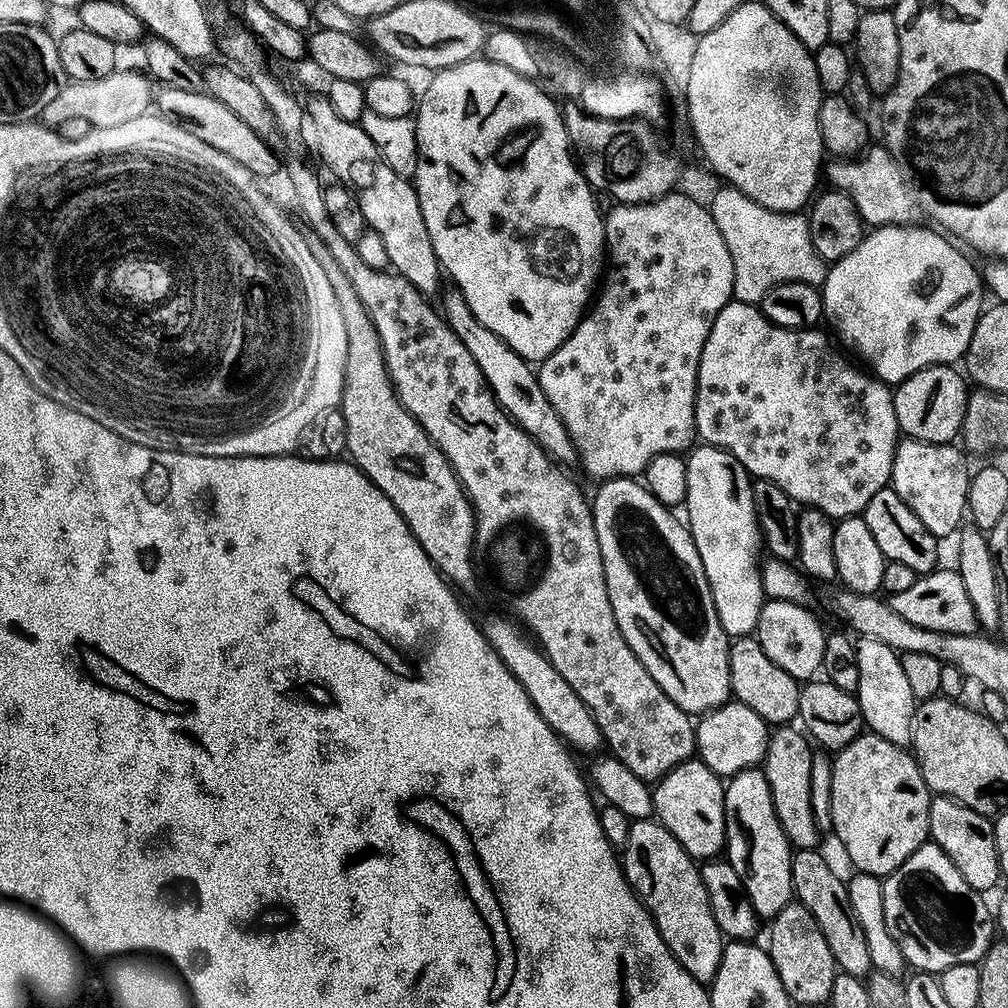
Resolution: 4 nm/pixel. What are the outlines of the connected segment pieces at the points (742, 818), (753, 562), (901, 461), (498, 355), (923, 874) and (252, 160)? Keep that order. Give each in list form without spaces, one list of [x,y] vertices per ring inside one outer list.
[[[759,767],[736,773],[724,786],[724,842],[726,859],[742,878],[742,886],[754,906],[757,916],[771,918],[793,903],[792,858],[794,849],[778,822],[766,782]]]
[[[701,443],[693,447],[686,459],[686,523],[694,538],[694,546],[698,546],[698,558],[702,558],[702,570],[706,574],[718,618],[722,622],[724,633],[730,638],[751,636],[755,633],[758,614],[766,599],[761,565],[758,563],[762,556],[762,537],[752,497],[753,477],[749,476],[748,471],[732,455],[715,444]]]
[[[901,439],[896,446],[890,486],[922,518],[922,526],[938,538],[945,538],[961,527],[968,507],[970,468],[964,465],[965,453],[955,443],[927,444],[921,440]]]
[[[445,283],[442,288],[443,296],[442,315],[444,319],[447,320],[450,330],[454,330],[454,334],[458,334],[462,346],[466,346],[466,350],[470,350],[474,362],[478,362],[478,370],[482,370],[490,390],[496,396],[496,401],[506,415],[526,434],[533,436],[548,451],[548,455],[553,460],[564,466],[568,466],[571,460],[573,463],[578,456],[577,450],[572,445],[571,438],[568,437],[568,431],[562,418],[556,413],[554,406],[550,406],[550,398],[546,398],[546,394],[542,390],[537,369],[524,357],[518,355],[505,340],[498,338],[498,334],[494,334],[494,330],[486,330],[486,326],[482,326],[482,322],[478,322],[478,318],[474,318],[474,310],[470,310],[466,298],[455,284]]]
[[[926,842],[914,850],[882,883],[886,926],[913,969],[939,974],[950,966],[979,965],[994,939],[993,909],[938,845]]]
[[[164,86],[155,93],[154,104],[165,117],[175,118],[194,134],[194,138],[202,138],[202,142],[206,142],[219,152],[234,158],[239,164],[250,169],[253,176],[260,178],[263,177],[263,172],[276,172],[279,168],[281,171],[282,160],[280,164],[275,150],[268,145],[271,143],[252,130],[242,118],[238,118],[238,114],[234,114],[234,110],[222,106],[222,102],[218,102],[218,98],[209,96],[207,91],[191,92]]]

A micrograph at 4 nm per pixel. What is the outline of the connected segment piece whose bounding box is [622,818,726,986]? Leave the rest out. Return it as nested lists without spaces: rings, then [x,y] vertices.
[[[633,820],[628,844],[622,849],[622,867],[628,885],[635,890],[641,904],[648,907],[674,958],[699,984],[711,985],[722,962],[726,937],[718,922],[714,922],[714,914],[710,914],[706,886],[694,857],[659,820]]]

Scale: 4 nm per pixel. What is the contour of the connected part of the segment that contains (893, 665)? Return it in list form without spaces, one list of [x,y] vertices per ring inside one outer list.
[[[860,638],[856,640],[858,654],[858,686],[855,692],[864,715],[867,731],[901,746],[911,745],[912,723],[917,700],[910,690],[906,673],[902,670],[900,653],[885,642]]]

